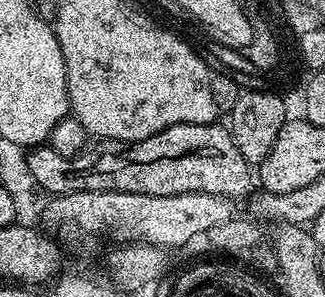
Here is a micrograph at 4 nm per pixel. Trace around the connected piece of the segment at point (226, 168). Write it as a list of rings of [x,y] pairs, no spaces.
[[[219,123],[216,129],[177,129],[177,156],[175,159],[158,159],[154,164],[148,163],[145,173],[141,169],[130,177],[129,188],[134,184],[135,193],[142,193],[141,185],[145,185],[145,193],[149,196],[173,196],[180,193],[203,192],[217,193],[219,196],[232,199],[248,198],[255,185],[255,177],[251,174],[251,166],[243,159],[239,147],[235,147],[233,134],[224,124]]]

